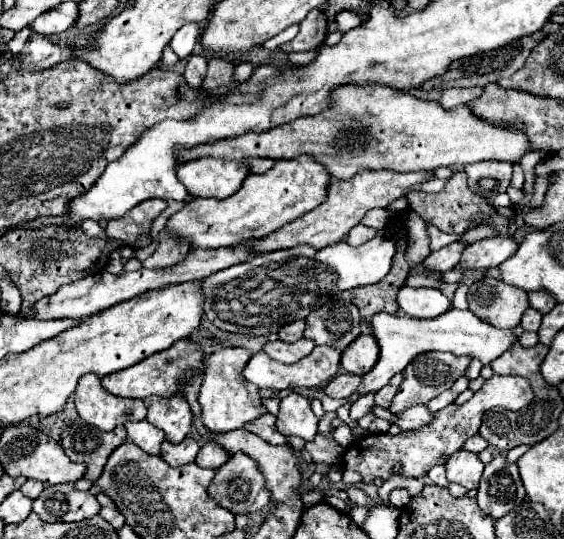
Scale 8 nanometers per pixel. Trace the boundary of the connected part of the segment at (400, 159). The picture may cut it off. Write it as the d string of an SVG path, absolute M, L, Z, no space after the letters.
M345 85L333 91L333 105L319 115L299 117L297 121L279 125L267 133L245 133L241 137L233 137L229 141L217 141L215 145L199 145L193 149L183 149L183 161L191 161L195 157L225 157L225 159L255 159L255 157L269 157L269 159L293 159L299 155L313 155L331 177L335 179L351 179L359 171L371 169L389 169L389 171L431 171L437 167L451 167L459 165L465 167L477 161L511 161L517 163L529 151L527 135L515 129L503 129L493 123L481 121L473 117L467 105L459 105L453 109L443 109L435 101L425 101L413 97L411 93L381 87L381 85Z

